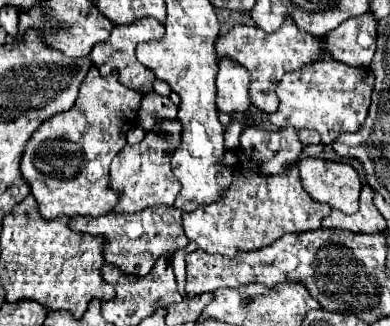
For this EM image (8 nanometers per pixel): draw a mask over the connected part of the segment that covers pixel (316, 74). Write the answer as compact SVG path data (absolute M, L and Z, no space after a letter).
M320 60L314 66L284 74L276 94L280 106L270 114L270 122L278 128L310 128L322 136L324 144L332 144L340 134L354 132L366 118L374 74L370 68L354 68L338 60Z

